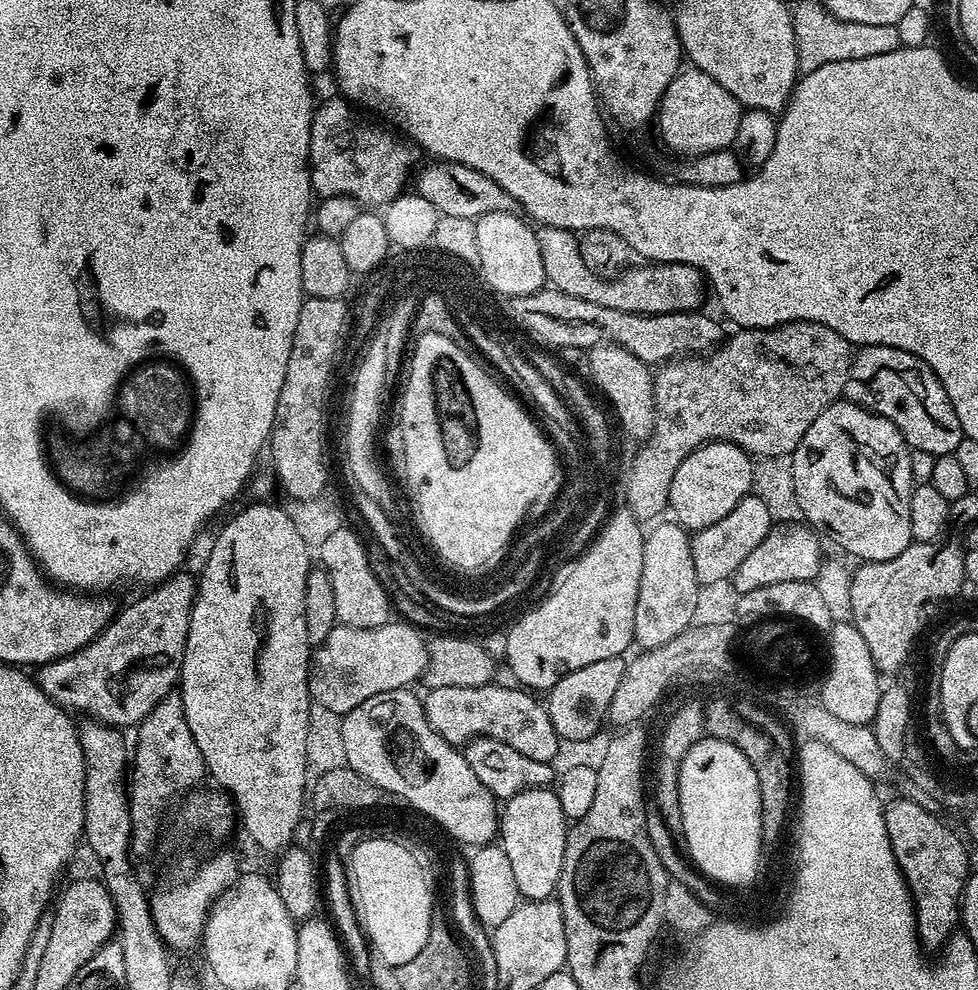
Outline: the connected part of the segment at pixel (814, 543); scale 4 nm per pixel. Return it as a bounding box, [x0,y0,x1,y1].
[730,523,826,593]

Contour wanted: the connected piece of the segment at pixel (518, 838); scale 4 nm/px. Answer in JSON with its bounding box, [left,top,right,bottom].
[498,787,569,901]

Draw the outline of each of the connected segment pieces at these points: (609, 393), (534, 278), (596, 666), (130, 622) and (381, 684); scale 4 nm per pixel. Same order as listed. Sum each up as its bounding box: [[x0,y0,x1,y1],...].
[[587,344,656,442],[476,212,545,298],[547,656,625,741],[38,570,197,730],[308,622,428,718]]

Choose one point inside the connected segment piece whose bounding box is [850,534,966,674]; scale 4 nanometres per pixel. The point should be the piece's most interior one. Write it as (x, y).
(886, 598)

